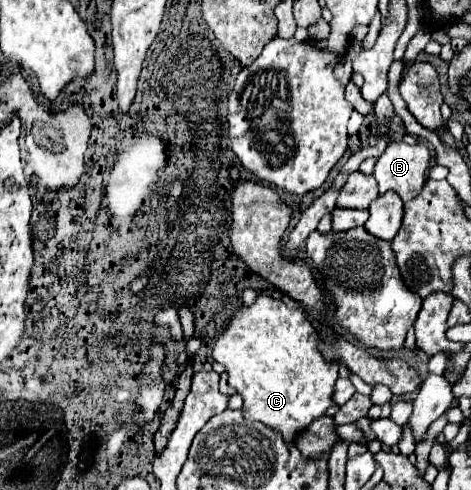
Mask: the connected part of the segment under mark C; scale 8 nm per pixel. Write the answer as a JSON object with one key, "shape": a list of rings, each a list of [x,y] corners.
{"shape":[[[258,295],[256,301],[246,307],[238,307],[228,327],[216,337],[212,347],[212,357],[226,367],[228,383],[244,399],[244,417],[262,421],[264,425],[278,431],[286,443],[294,443],[296,435],[308,427],[316,417],[322,417],[328,407],[332,407],[332,391],[338,379],[338,365],[324,361],[318,351],[320,337],[316,329],[306,321],[304,313],[288,307],[282,299],[272,299],[268,295]]]}

